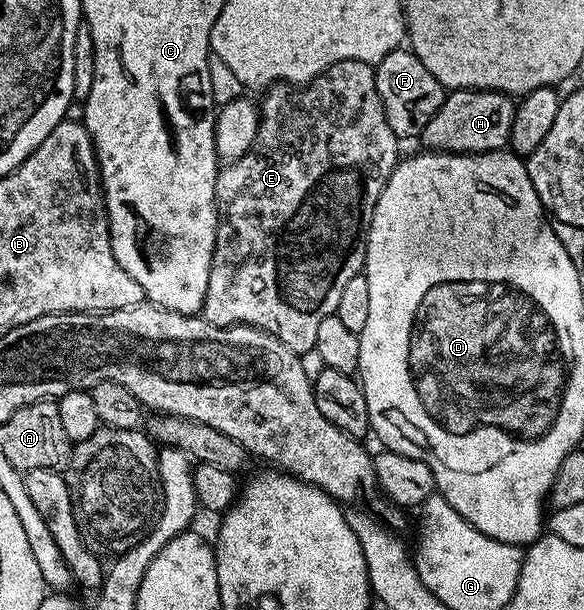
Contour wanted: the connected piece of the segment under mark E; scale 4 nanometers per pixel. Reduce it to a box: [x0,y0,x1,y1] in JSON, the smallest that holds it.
[199,61,399,356]

